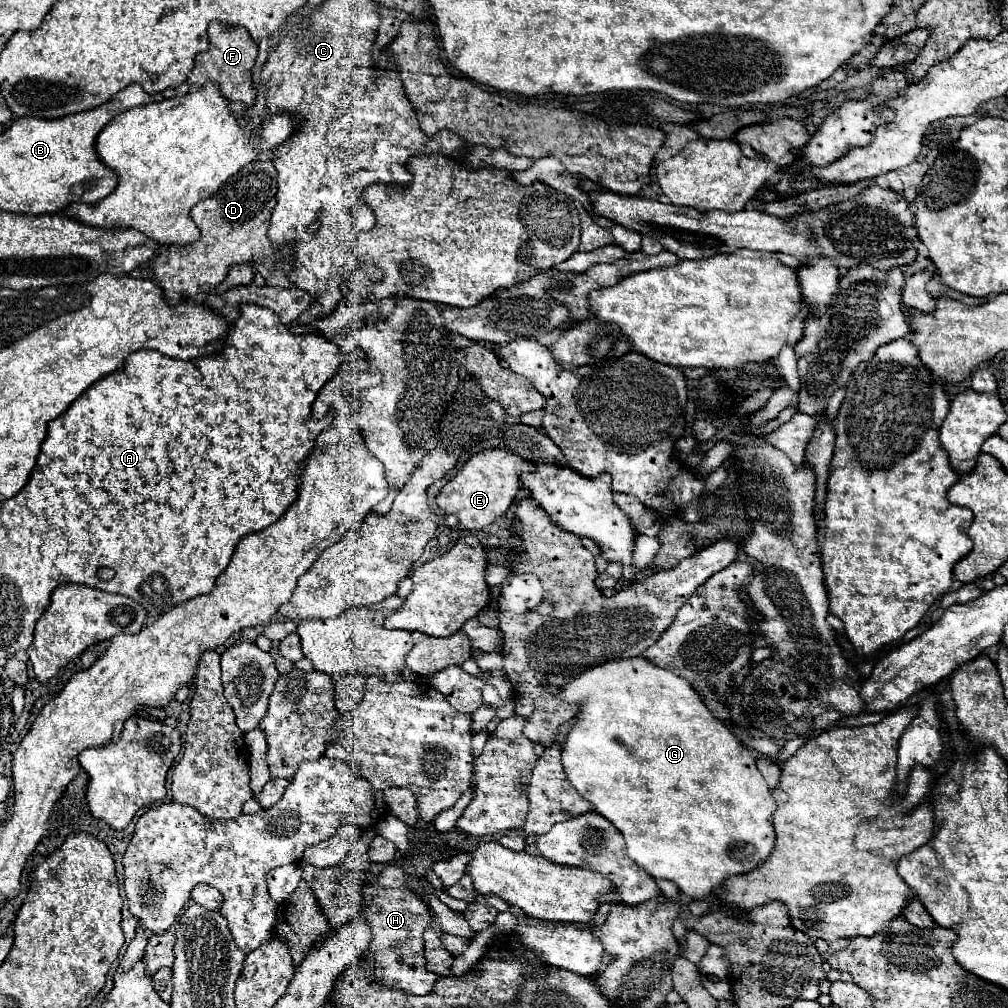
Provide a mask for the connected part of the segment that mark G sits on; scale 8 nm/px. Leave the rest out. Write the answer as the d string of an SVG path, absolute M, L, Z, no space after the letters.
M635 656L635 658L619 658L619 660L611 660L611 662L587 668L585 672L579 674L579 678L573 678L571 682L567 682L563 686L559 698L567 704L579 706L579 720L575 722L575 726L571 726L571 730L565 738L565 746L561 750L563 770L571 782L571 786L585 800L589 800L595 806L597 814L607 818L623 834L629 858L635 860L641 868L645 868L653 878L671 880L679 886L679 890L685 896L689 896L693 900L703 900L715 888L721 888L727 876L745 874L749 870L755 870L757 866L761 866L761 862L767 860L767 856L775 844L775 830L773 830L773 822L771 822L775 806L773 806L771 792L765 786L765 780L761 778L751 752L735 738L735 734L727 726L723 726L723 722L719 718L713 716L713 712L705 706L699 692L693 690L693 686L689 682L685 682L683 678L679 678L677 674L673 674L665 668L659 668L657 664L649 662L643 656Z

